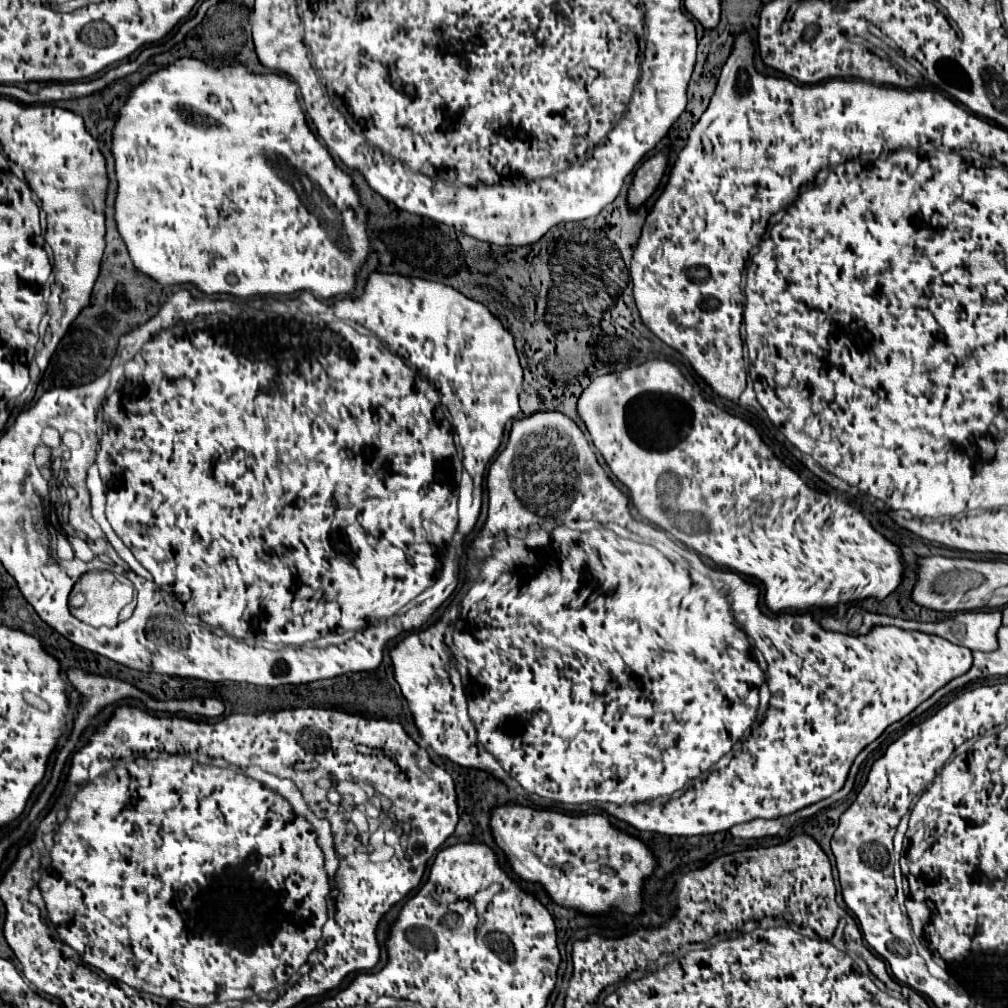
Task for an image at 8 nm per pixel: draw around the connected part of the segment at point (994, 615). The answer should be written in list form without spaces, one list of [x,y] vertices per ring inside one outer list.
[[[988,610],[988,612],[962,612],[954,618],[924,624],[912,620],[900,620],[898,628],[902,630],[920,630],[926,634],[938,634],[958,646],[966,646],[970,650],[994,650],[998,648],[998,626],[1002,626],[1002,612]]]

